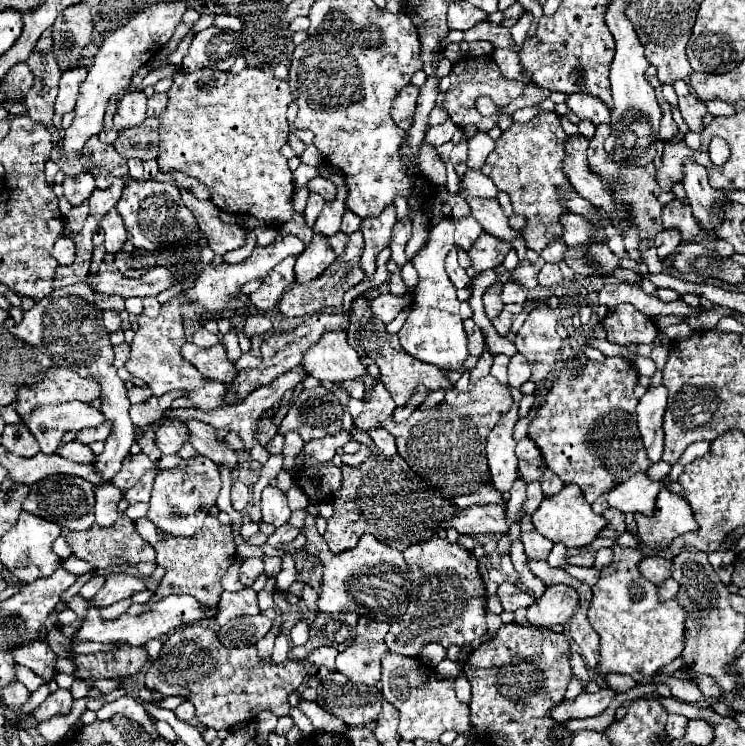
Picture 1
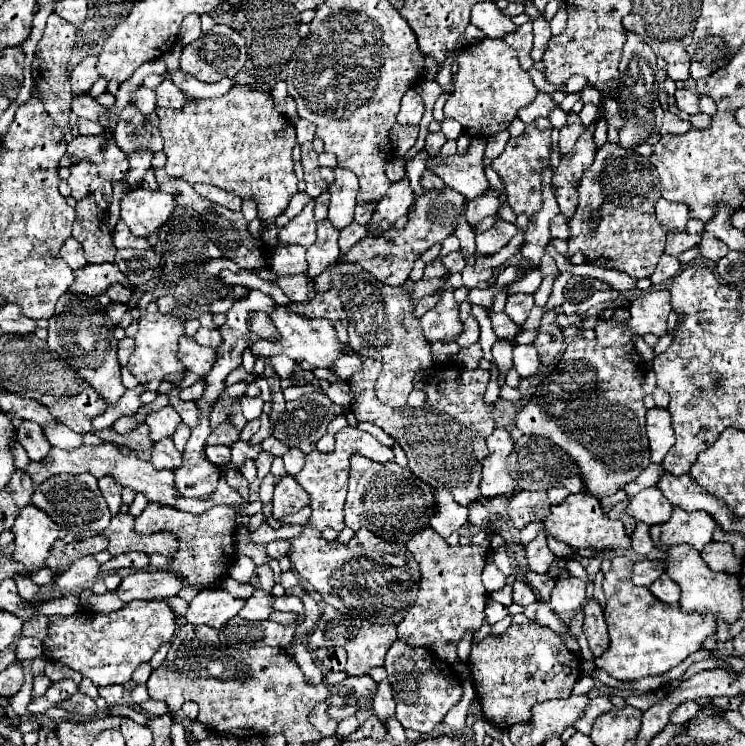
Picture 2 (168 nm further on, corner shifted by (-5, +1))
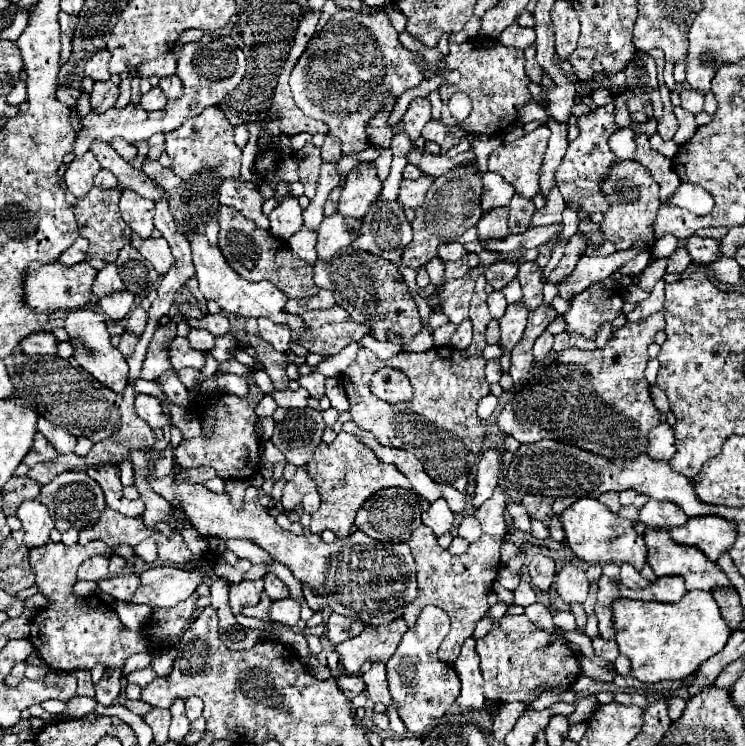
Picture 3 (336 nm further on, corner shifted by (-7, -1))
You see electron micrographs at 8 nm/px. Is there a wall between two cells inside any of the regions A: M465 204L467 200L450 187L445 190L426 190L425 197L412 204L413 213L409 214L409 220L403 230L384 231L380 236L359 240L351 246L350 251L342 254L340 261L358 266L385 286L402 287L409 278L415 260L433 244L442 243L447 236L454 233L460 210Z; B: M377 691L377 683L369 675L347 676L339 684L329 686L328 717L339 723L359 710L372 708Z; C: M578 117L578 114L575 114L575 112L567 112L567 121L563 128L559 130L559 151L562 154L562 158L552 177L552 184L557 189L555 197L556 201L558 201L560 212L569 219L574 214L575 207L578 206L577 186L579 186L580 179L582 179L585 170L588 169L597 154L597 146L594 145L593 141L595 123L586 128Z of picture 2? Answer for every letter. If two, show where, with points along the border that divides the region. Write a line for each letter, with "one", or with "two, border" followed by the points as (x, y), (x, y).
A: one
B: two, border (329, 705), (343, 706), (351, 704), (357, 710)
C: two, border (586, 128), (586, 131), (576, 141), (572, 151), (567, 156), (562, 157)

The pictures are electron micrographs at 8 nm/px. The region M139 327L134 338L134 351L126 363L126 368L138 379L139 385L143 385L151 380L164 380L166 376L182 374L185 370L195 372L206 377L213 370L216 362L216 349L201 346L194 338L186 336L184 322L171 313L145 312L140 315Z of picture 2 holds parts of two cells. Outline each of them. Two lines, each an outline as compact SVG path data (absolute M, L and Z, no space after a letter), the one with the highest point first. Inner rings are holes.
M145 312L140 315L139 327L134 338L134 351L126 363L126 368L138 379L139 385L143 385L151 380L164 380L166 376L174 376L185 372L185 366L178 359L178 340L185 336L184 322L171 313Z
M181 336L178 340L178 359L185 366L185 370L195 372L200 376L206 377L213 370L216 362L216 349L201 346L190 336Z

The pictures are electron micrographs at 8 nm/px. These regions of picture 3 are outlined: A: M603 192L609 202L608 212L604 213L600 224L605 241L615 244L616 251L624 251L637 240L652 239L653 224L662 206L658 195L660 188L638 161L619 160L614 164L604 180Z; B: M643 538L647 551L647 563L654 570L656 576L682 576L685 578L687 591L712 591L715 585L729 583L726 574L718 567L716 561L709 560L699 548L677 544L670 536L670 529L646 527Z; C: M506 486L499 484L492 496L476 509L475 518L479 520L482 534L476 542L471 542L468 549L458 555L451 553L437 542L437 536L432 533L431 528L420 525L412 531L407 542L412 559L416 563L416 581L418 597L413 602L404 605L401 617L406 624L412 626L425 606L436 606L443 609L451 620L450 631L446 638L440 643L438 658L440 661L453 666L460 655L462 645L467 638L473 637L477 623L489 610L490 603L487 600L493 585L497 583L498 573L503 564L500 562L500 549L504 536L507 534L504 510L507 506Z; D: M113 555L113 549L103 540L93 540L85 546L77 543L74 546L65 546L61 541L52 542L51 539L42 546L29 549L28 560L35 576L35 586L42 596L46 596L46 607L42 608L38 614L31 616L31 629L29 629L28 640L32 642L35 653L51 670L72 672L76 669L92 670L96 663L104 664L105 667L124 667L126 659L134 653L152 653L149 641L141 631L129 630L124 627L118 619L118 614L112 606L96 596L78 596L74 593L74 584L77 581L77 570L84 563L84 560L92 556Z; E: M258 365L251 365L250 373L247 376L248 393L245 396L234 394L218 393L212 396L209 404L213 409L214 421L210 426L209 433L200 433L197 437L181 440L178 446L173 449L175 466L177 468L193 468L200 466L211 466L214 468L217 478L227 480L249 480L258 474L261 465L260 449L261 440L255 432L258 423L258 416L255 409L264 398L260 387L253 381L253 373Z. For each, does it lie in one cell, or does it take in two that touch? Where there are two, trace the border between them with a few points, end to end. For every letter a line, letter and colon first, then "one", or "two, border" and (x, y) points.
A: one
B: one
C: one
D: one
E: one

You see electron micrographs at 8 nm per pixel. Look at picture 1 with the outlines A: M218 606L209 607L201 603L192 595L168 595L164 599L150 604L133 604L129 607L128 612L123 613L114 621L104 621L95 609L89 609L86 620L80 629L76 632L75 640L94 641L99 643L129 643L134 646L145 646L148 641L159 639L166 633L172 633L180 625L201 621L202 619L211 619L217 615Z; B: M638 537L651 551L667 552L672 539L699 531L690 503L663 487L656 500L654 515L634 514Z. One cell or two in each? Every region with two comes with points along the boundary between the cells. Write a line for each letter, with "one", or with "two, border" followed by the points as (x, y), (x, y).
A: one
B: one

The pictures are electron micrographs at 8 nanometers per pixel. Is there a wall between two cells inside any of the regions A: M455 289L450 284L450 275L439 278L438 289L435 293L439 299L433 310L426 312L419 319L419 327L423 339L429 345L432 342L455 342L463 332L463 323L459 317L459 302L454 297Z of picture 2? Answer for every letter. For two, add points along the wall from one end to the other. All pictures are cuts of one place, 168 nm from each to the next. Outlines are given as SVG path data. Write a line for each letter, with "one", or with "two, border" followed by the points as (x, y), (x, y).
A: one

